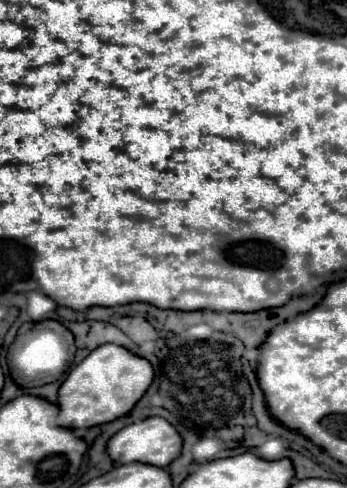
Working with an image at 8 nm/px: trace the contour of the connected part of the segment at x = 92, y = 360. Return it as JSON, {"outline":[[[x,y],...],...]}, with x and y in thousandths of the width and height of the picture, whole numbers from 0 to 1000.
{"outline":[[[334,703],[288,707],[236,744],[225,744],[190,773],[167,805],[173,855],[167,871],[202,879],[242,879],[294,867],[317,867],[386,838],[421,797],[444,781],[438,744],[415,732],[375,723]]]}

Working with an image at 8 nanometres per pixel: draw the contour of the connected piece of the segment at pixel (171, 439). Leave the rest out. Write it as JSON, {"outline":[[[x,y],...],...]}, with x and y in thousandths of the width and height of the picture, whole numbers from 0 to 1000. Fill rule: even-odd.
{"outline":[[[427,855],[403,867],[380,867],[357,879],[346,879],[311,908],[311,932],[334,953],[363,949],[432,949],[450,957],[484,957],[501,941],[524,932],[524,895],[519,887],[467,855]]]}

